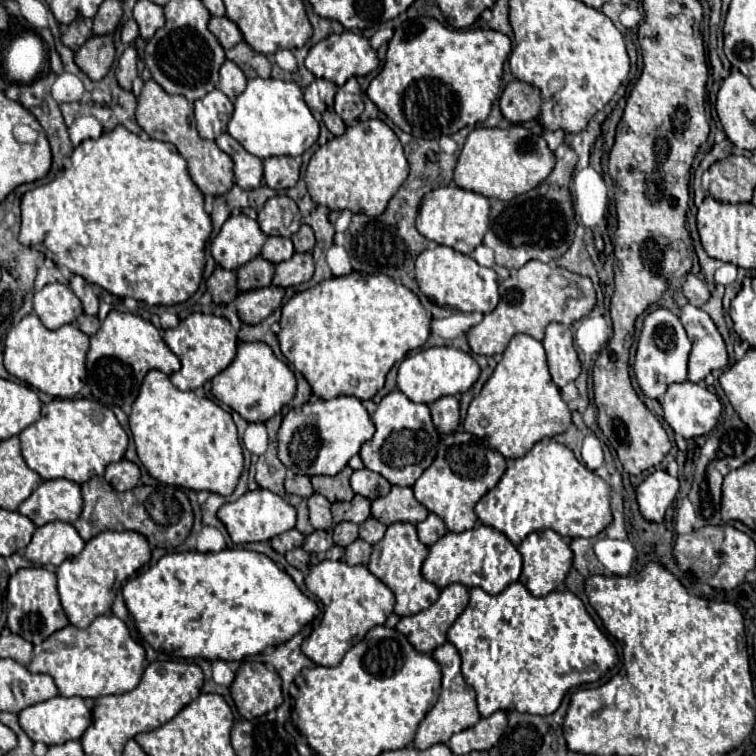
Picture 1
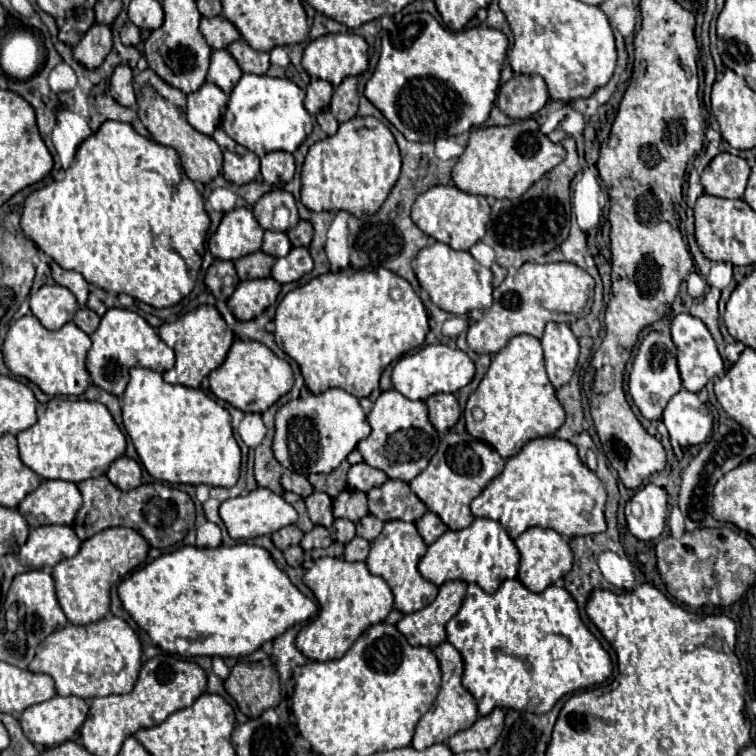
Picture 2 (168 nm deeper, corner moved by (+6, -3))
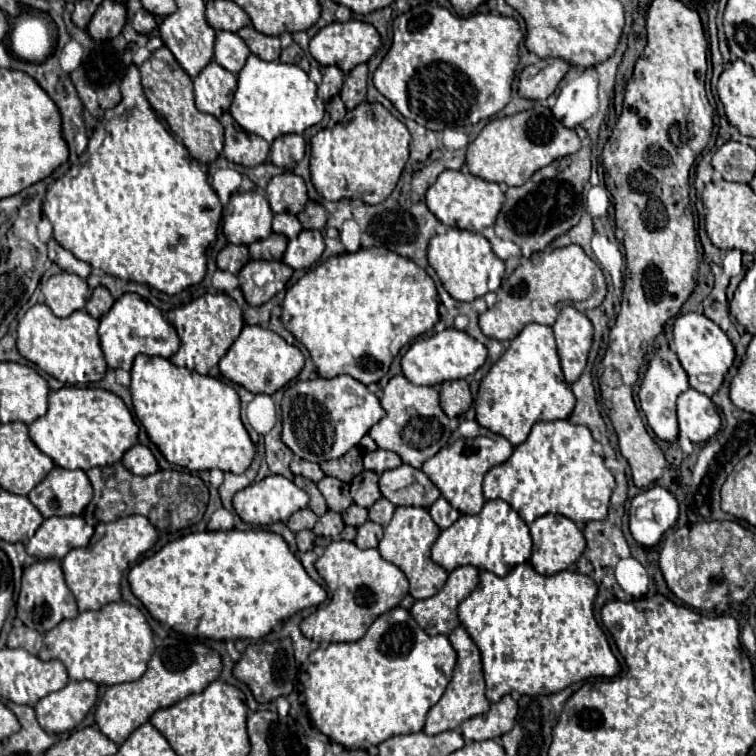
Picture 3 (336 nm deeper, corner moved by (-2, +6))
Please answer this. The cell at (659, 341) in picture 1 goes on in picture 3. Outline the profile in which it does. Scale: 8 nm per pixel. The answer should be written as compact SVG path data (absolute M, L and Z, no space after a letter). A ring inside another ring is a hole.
M660 347L654 357L650 359L648 363L648 371L640 383L640 391L638 391L638 397L640 397L640 407L642 411L646 413L646 419L648 419L648 425L652 427L652 431L664 439L664 441L674 441L676 435L678 435L678 423L676 423L676 397L680 393L684 393L686 389L690 389L690 383L688 383L688 375L686 371L682 369L680 361L678 361L678 355L668 347Z

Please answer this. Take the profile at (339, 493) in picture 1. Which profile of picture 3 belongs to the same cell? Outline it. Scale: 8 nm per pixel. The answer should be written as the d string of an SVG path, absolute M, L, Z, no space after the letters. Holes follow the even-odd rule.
M355 446L344 457L334 459L334 461L326 461L320 467L322 467L322 471L326 475L332 475L332 477L336 477L336 479L340 479L344 483L350 483L360 471L364 470L362 450L358 446Z

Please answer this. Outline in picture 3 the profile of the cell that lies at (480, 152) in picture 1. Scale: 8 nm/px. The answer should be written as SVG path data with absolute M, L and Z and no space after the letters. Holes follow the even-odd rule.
M536 105L528 111L492 119L478 137L468 145L466 151L466 165L472 175L494 181L494 183L506 183L508 187L520 187L524 185L538 169L546 167L554 159L572 155L580 149L580 139L574 129L564 127L558 119L554 119L552 111L548 107Z

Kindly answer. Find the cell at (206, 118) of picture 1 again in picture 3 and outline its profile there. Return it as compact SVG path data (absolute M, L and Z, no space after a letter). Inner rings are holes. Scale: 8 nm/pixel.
M216 61L208 63L194 79L196 109L214 117L220 117L230 109L236 91L236 75L222 69Z

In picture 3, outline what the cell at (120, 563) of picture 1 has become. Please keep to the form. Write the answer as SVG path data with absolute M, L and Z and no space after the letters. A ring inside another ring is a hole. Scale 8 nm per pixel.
M130 515L112 523L96 525L90 543L82 549L72 549L62 559L66 585L74 593L78 609L98 611L108 603L120 601L120 581L122 581L124 571L128 571L146 551L150 551L156 539L158 539L156 529L142 515Z

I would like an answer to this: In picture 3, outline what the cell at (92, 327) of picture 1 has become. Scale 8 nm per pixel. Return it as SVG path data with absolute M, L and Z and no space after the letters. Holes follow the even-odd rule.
M96 287L94 293L92 293L92 297L90 297L90 301L86 303L84 309L86 309L94 319L100 319L100 317L112 307L112 303L114 303L114 299L112 299L110 291L108 291L106 287Z

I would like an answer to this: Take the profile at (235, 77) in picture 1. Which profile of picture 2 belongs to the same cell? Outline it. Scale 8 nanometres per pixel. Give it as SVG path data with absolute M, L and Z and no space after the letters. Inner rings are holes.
M224 48L212 50L210 68L208 68L208 80L210 82L214 82L226 94L230 94L232 88L236 86L236 82L240 80L240 76L242 76L242 70L228 50L224 50Z

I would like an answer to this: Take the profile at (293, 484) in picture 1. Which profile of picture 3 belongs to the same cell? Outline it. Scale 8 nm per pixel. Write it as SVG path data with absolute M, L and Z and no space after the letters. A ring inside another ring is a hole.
M294 458L290 464L290 469L294 475L302 475L302 477L314 481L314 483L318 483L320 479L324 479L324 473L318 467L318 463L310 463L310 461Z

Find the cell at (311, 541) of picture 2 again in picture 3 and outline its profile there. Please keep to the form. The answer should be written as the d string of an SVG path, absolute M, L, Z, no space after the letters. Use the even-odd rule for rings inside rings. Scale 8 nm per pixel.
M326 511L318 519L318 523L316 523L316 527L312 531L314 531L314 535L330 535L330 537L336 537L342 529L344 529L344 521L342 521L340 513Z

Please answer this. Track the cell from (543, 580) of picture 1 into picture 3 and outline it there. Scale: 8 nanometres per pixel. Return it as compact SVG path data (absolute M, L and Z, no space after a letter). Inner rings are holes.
M542 515L530 525L530 535L532 535L532 557L530 563L540 575L554 575L558 571L568 569L576 559L582 555L586 541L582 531L564 515Z

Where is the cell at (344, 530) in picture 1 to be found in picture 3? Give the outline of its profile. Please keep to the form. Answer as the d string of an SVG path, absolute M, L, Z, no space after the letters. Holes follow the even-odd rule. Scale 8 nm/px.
M352 503L352 505L348 507L348 511L344 511L344 513L342 513L342 519L344 519L344 523L346 523L346 525L360 527L362 523L366 523L366 521L368 521L368 509L358 507L356 503Z

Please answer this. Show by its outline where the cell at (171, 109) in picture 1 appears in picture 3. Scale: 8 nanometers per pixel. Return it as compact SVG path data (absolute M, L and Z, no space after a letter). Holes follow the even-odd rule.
M160 47L150 55L150 59L140 67L142 87L152 109L168 123L170 131L186 145L190 155L200 163L212 163L222 155L224 147L224 127L220 121L208 113L200 113L194 105L194 89L190 75L178 65L168 47Z

